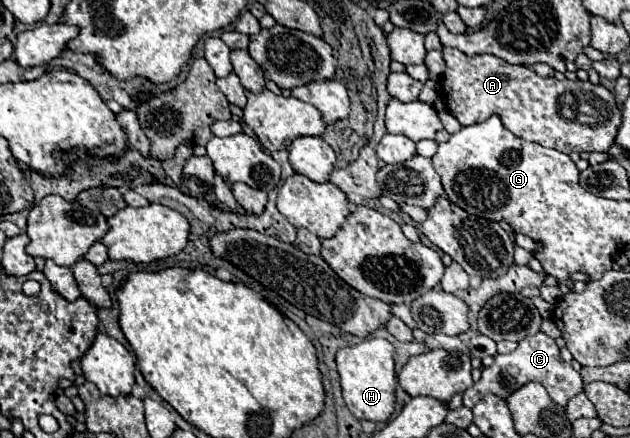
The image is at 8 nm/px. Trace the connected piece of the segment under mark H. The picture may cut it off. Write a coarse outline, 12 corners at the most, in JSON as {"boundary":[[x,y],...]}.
{"boundary":[[370,338],[336,354],[342,396],[358,420],[396,406],[394,346]]}

